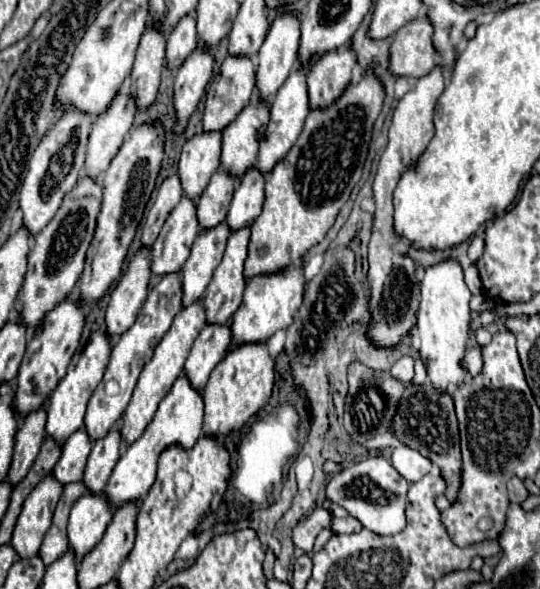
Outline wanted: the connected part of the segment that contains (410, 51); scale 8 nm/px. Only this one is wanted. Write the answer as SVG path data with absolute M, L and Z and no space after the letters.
M430 17L414 19L404 25L390 47L390 69L402 77L422 77L436 67L436 49L432 45L434 25Z

